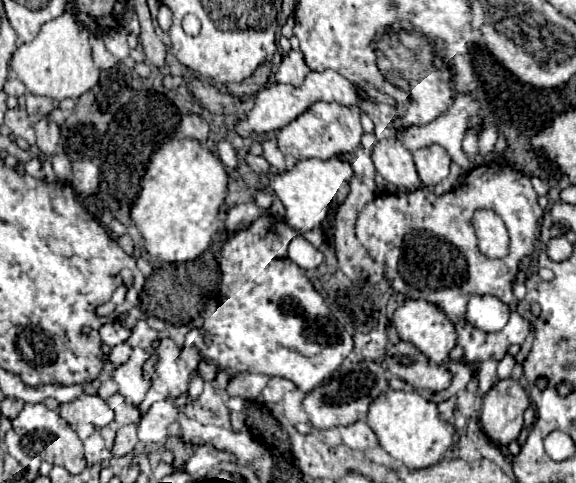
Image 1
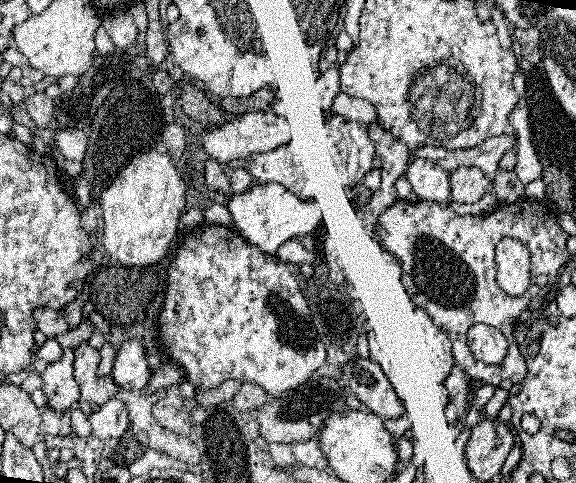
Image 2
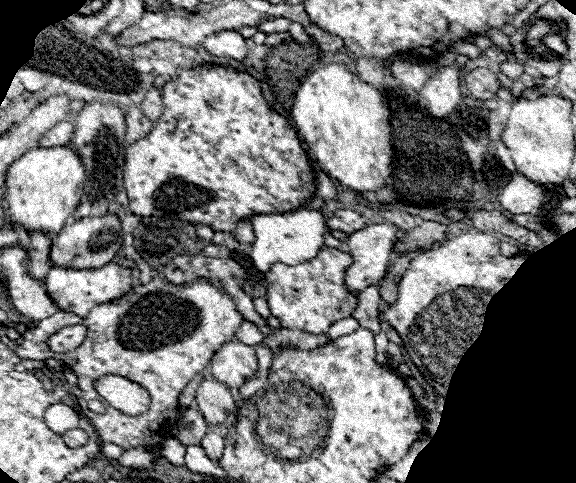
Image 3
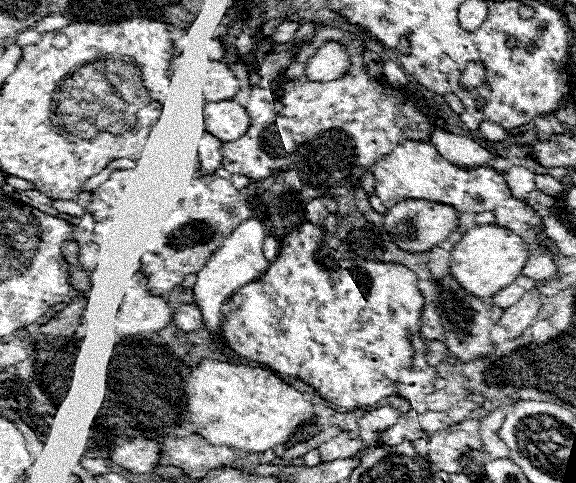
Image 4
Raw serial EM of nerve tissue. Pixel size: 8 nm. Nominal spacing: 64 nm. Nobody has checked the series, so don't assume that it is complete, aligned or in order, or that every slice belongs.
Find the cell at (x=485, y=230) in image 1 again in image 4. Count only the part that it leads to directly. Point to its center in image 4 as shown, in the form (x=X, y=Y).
(x=328, y=62)

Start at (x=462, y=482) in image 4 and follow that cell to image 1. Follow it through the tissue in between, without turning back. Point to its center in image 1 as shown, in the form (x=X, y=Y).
(x=153, y=425)

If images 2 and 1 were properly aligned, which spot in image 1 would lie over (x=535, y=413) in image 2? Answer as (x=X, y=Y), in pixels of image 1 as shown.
(x=544, y=371)

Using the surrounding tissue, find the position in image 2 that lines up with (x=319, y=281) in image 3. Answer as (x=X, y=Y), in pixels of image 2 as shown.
(x=291, y=162)

